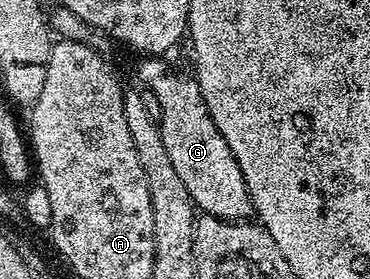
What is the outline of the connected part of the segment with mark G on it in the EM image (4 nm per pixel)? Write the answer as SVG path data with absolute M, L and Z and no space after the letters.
M164 58L141 59L139 61L141 63L141 81L139 83L152 88L162 104L162 116L158 121L162 134L162 146L166 146L166 155L170 157L174 171L178 174L178 178L182 178L182 182L185 183L193 204L205 215L237 222L249 219L254 212L249 188L246 186L246 180L241 167L238 166L237 159L234 158L233 151L230 150L230 146L227 145L218 126L214 125L214 120L206 107L206 100L202 97L201 88L191 77L175 76L166 61L167 59Z

